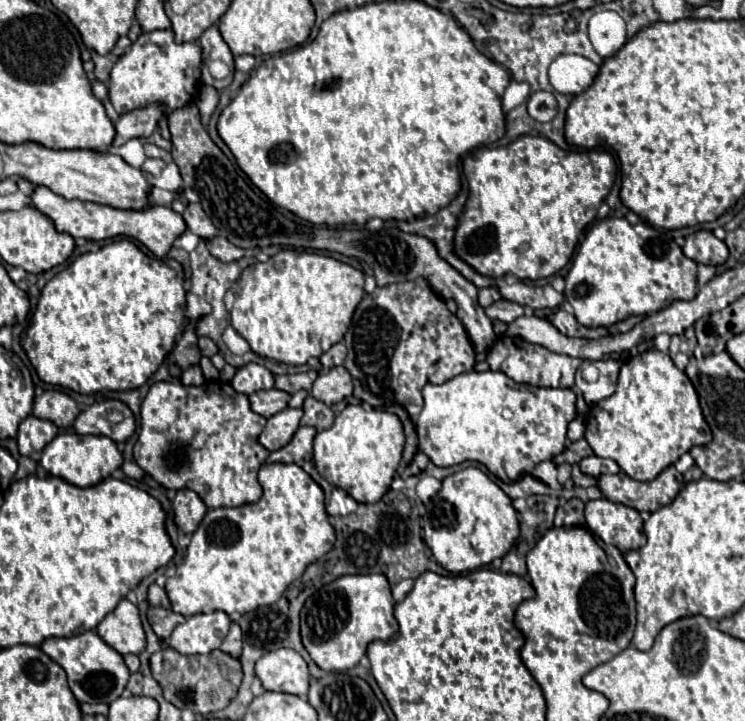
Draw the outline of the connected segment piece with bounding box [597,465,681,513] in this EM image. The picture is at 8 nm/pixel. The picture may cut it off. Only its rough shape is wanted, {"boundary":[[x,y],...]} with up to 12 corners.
{"boundary":[[671,465],[649,483],[625,473],[597,477],[613,503],[651,513],[681,489]]}

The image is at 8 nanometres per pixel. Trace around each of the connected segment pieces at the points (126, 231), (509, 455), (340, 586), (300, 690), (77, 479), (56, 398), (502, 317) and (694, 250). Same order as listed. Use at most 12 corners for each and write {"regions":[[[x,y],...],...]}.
{"regions":[[[57,197],[31,201],[57,231],[93,241],[125,235],[157,257],[187,229],[171,207],[139,211]],[[423,387],[418,449],[511,483],[565,449],[571,389]],[[385,575],[313,593],[301,637],[325,671],[353,669],[397,631]],[[293,649],[269,651],[255,671],[267,691],[307,695],[311,675]],[[57,435],[41,453],[45,473],[97,485],[123,465],[105,435]],[[51,389],[35,399],[33,415],[69,427],[79,407]],[[499,299],[485,307],[489,319],[511,323],[523,315],[517,303]],[[711,231],[685,239],[683,253],[695,263],[723,265],[725,241]]]}

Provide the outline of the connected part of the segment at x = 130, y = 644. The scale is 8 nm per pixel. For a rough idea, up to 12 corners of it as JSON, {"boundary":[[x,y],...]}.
{"boundary":[[123,599],[97,633],[121,655],[145,649],[139,609]]}

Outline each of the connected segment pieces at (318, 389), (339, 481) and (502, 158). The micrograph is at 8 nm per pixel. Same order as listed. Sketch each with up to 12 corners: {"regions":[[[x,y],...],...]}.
{"regions":[[[345,367],[321,373],[311,389],[325,405],[353,393]],[[347,405],[315,437],[315,467],[379,501],[405,445],[395,413]],[[523,135],[463,157],[455,253],[489,277],[563,269],[609,151]]]}

